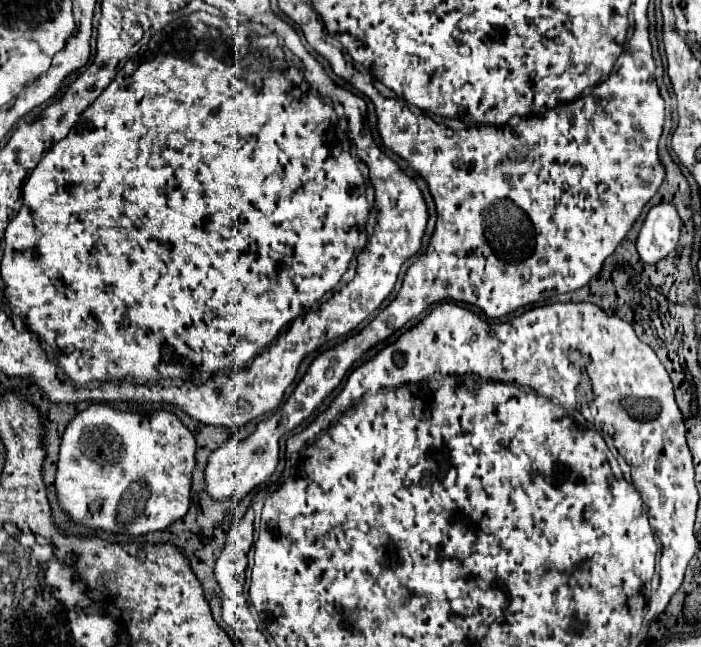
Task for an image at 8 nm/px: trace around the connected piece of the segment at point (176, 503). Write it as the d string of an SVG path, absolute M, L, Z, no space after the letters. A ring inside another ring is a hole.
M90 405L80 411L66 427L60 443L58 471L56 471L56 497L62 511L72 523L124 535L146 535L162 531L174 521L182 519L190 505L190 481L194 469L196 439L168 411L158 411L148 419L148 427L142 427L142 415L122 413L108 405Z

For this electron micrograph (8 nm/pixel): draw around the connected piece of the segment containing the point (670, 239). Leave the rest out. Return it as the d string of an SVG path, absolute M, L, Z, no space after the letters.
M660 203L652 207L640 227L636 249L644 263L656 263L674 251L680 237L680 217L676 207Z

